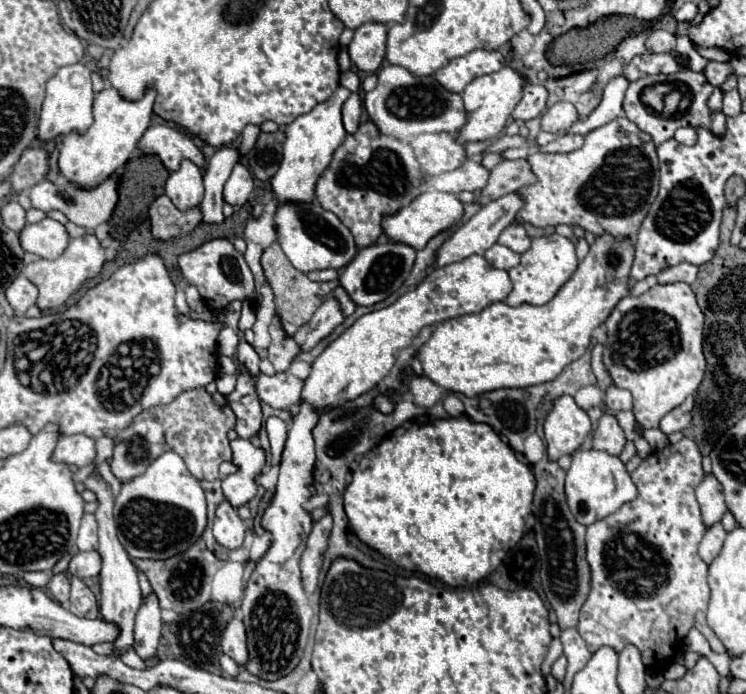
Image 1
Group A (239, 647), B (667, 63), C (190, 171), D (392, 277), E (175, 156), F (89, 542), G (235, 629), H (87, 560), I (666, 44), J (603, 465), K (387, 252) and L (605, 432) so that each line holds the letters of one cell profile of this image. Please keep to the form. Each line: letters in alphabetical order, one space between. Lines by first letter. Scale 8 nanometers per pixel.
A G
B
C
D K
E
F
H
I
J
L

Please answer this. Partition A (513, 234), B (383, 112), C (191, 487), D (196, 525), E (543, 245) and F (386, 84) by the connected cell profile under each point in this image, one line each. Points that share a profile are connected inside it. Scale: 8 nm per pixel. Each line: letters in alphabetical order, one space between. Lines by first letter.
A
B F
C D
E

